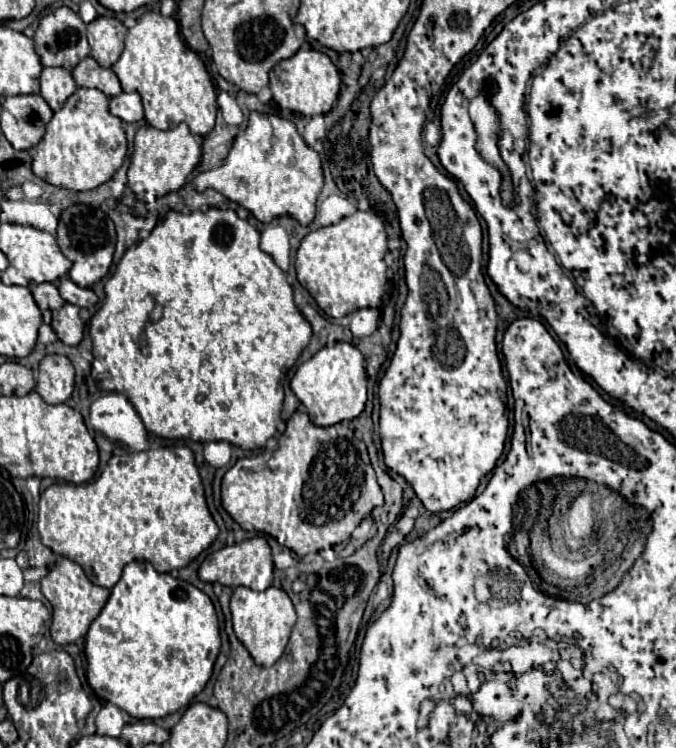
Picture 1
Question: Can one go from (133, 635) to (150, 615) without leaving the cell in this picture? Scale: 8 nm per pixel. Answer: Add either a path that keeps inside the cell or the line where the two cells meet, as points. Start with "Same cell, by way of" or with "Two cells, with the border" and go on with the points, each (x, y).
Same cell, by way of (126, 624)

